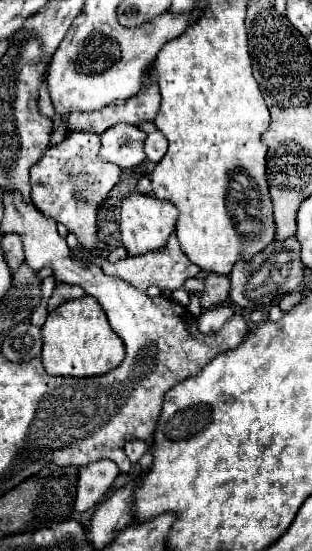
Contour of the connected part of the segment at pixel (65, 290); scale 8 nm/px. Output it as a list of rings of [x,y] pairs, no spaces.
[[[65,283],[55,285],[53,295],[51,295],[51,301],[47,303],[47,311],[51,313],[51,311],[57,309],[59,303],[69,301],[69,299],[79,299],[81,295],[85,295],[85,291],[81,287],[77,287],[77,285],[68,285]]]

